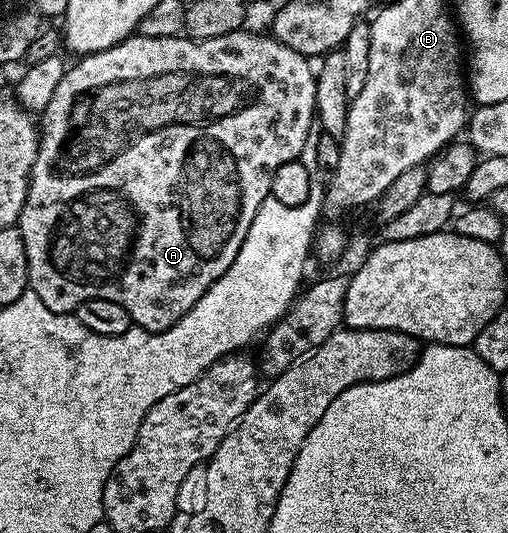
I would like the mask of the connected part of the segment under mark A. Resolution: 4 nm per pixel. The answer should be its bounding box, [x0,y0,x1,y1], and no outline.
[18,30,316,332]

